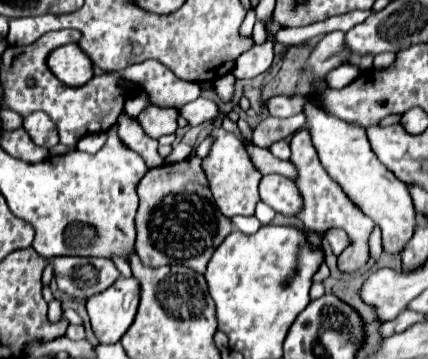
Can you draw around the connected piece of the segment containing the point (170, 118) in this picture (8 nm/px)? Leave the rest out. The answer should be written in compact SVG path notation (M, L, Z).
M150 106L140 112L140 124L144 126L146 134L152 138L160 138L164 134L176 132L178 126L178 110L176 108L160 108L160 106Z

